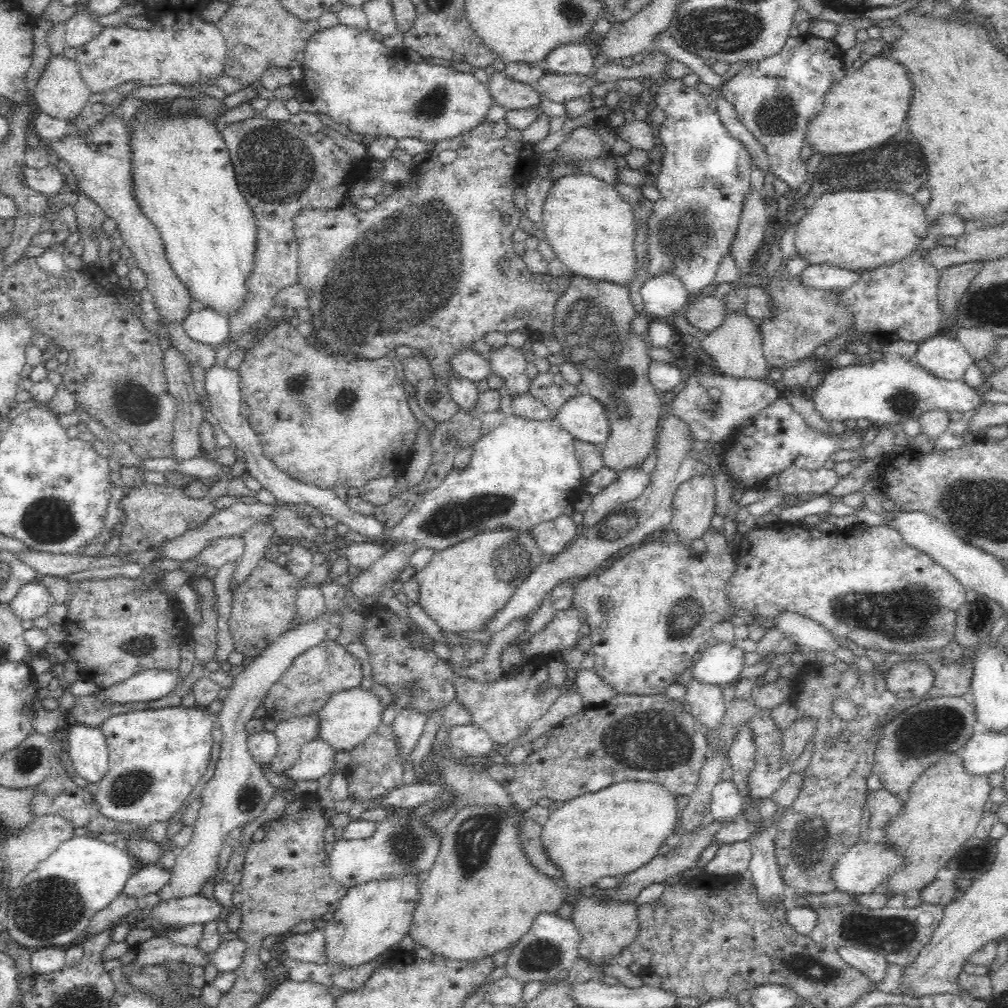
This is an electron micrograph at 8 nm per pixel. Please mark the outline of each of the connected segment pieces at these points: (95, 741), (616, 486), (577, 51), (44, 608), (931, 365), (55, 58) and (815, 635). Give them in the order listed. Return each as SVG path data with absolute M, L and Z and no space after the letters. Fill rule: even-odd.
M70 721L67 738L67 752L76 774L86 783L97 784L109 770L108 748L100 727Z
M641 465L628 466L618 472L616 480L604 486L583 513L580 527L588 528L602 521L613 508L638 498L641 492L650 484L651 475L643 471Z
M582 40L556 44L546 54L542 67L547 73L558 75L580 74L591 76L595 74L594 51Z
M38 580L23 584L9 602L10 608L21 620L34 620L46 615L52 604L53 600L48 589L38 583Z
M941 332L918 346L914 359L922 368L944 380L957 381L973 364L969 353L952 333Z
M64 53L52 55L50 60L46 62L44 71L38 83L34 86L32 94L33 100L37 103L37 108L50 116L72 120L86 104L92 93L82 79L77 62L74 58L64 55Z
M780 613L774 622L774 626L780 629L780 632L790 635L794 642L816 651L819 655L826 652L835 655L837 650L844 645L842 639L836 638L821 624L798 613Z

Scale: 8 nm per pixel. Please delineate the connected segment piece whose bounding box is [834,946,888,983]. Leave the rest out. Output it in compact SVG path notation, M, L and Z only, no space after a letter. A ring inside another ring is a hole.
M840 946L834 948L840 959L863 972L872 982L880 983L884 978L887 963L882 955L871 950Z

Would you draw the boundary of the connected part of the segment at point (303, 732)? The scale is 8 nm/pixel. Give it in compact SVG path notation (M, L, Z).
M312 712L282 720L276 723L273 733L279 745L270 768L272 772L282 775L298 762L304 744L319 736L319 713Z

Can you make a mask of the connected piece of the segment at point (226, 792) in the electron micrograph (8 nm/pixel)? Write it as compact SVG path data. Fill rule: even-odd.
M327 606L322 609L324 612L320 616L310 618L296 627L290 627L274 642L270 642L261 653L254 655L254 660L247 664L244 670L233 678L219 712L223 739L215 774L204 786L201 795L202 808L199 809L196 825L193 826L192 837L183 849L177 851L175 865L170 869L170 882L157 893L161 900L168 901L200 894L204 882L216 875L220 846L226 840L228 833L262 816L264 808L274 796L274 786L266 780L261 766L253 760L246 746L246 738L249 734L246 733L244 724L252 718L254 710L263 704L266 693L275 682L280 680L294 659L327 639L326 631L332 624L330 618L337 615L341 617L341 610L339 608L331 610Z

